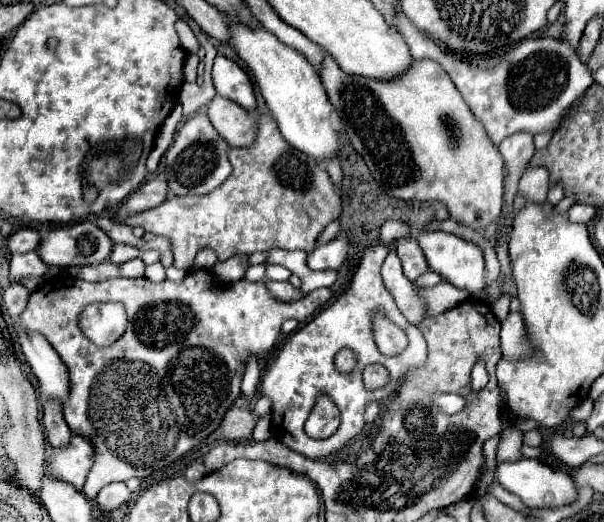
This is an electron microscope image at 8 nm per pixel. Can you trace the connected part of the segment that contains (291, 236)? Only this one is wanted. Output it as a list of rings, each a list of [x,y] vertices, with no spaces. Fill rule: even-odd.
[[[273,119],[259,121],[257,141],[251,147],[231,149],[229,161],[233,165],[233,173],[213,193],[201,197],[169,197],[159,207],[129,217],[127,225],[129,227],[143,225],[143,229],[153,235],[169,237],[173,241],[175,267],[189,271],[195,253],[203,247],[211,247],[217,253],[219,261],[227,261],[237,253],[251,255],[255,251],[269,251],[269,249],[289,249],[289,251],[301,249],[305,253],[311,253],[325,225],[329,225],[329,221],[335,221],[341,215],[341,195],[333,187],[325,167],[317,165],[311,157],[305,157],[305,153],[293,149],[281,137],[277,123]]]

